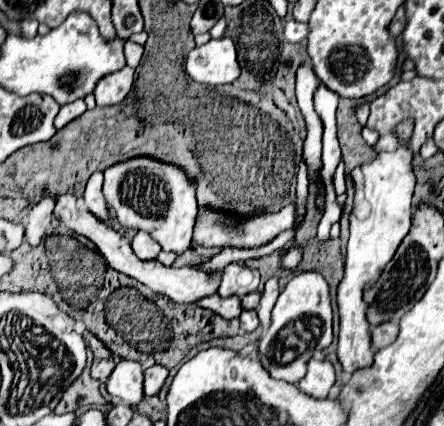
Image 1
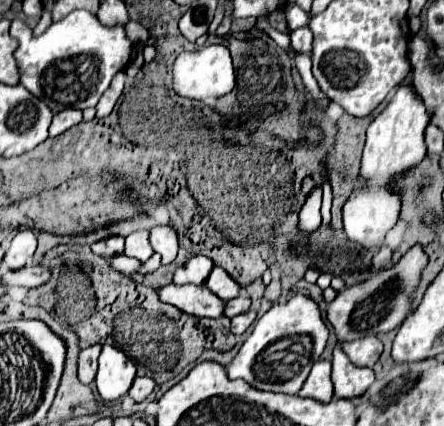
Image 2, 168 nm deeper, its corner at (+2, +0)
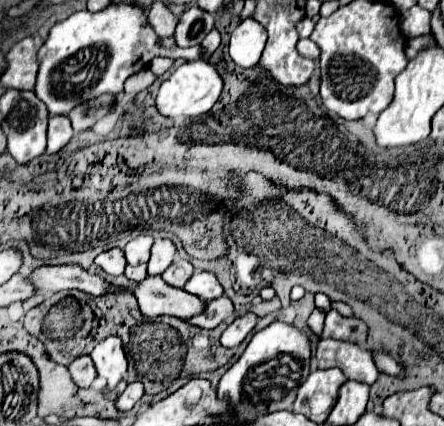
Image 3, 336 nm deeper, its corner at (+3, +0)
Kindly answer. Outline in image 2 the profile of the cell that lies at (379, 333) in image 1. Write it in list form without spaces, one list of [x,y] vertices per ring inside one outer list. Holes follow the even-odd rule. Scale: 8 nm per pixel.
[[[366,336],[352,342],[342,342],[344,352],[356,366],[374,366],[382,354],[382,342],[378,336]]]

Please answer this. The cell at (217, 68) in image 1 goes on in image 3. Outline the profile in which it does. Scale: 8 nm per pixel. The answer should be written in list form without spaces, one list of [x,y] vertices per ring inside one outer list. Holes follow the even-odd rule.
[[[195,60],[195,62],[185,62],[181,64],[167,80],[161,82],[159,94],[155,98],[155,108],[161,116],[171,118],[171,120],[185,120],[185,118],[195,118],[201,114],[207,114],[213,104],[219,100],[219,94],[223,90],[223,80],[217,74],[215,66],[211,66],[205,60]]]

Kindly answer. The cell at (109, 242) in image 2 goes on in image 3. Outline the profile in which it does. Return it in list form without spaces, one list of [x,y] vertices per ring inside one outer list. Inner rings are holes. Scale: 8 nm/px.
[[[111,248],[111,250],[107,250],[107,252],[101,252],[101,254],[95,258],[95,264],[97,264],[103,272],[107,272],[107,274],[111,274],[111,276],[123,274],[123,272],[125,272],[125,266],[127,266],[121,248]]]

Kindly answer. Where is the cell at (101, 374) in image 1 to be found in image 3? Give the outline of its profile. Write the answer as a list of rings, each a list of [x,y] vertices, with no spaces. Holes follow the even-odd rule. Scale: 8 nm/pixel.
[[[79,356],[71,366],[69,366],[69,372],[71,372],[71,378],[73,382],[79,386],[79,388],[89,388],[95,380],[95,366],[91,362],[89,356]]]

